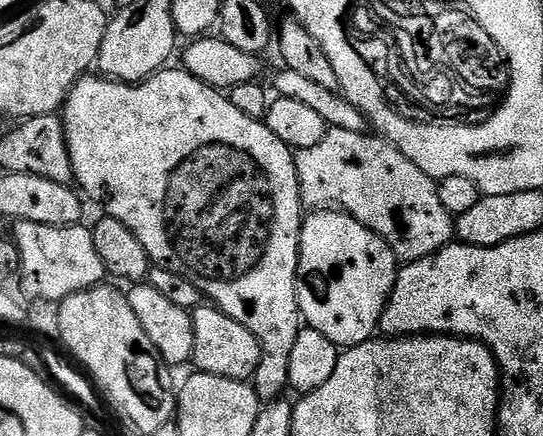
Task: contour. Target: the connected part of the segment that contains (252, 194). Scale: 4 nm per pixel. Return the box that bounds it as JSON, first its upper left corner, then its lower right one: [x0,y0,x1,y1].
[63,67,303,402]

